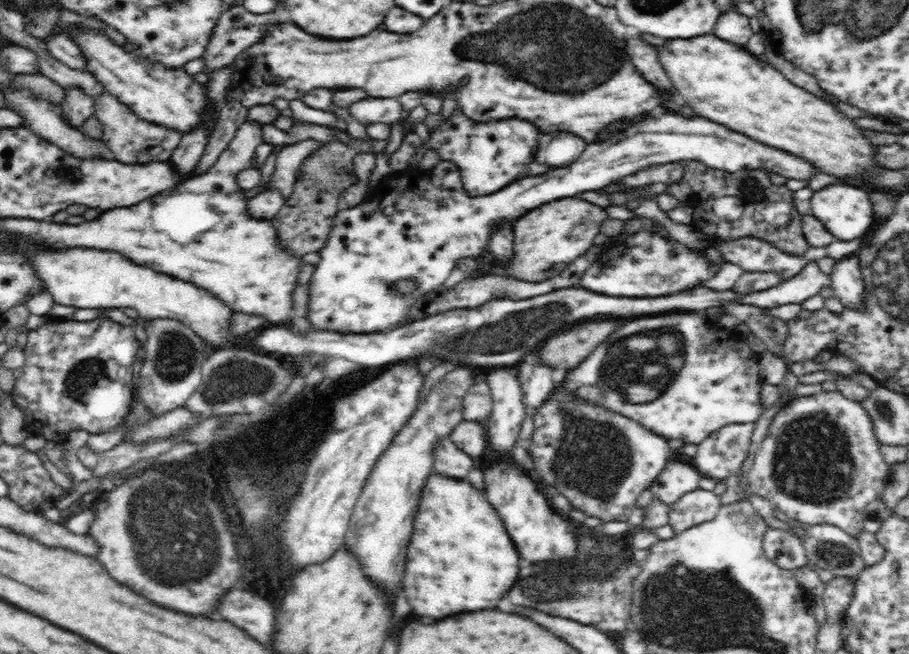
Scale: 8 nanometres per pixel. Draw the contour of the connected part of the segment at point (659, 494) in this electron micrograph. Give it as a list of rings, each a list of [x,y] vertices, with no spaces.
[[[670,460],[664,470],[656,477],[651,487],[651,493],[656,499],[670,506],[684,494],[697,490],[702,475],[689,464]]]

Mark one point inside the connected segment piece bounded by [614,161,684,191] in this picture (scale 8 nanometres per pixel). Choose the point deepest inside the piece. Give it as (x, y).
(670, 173)

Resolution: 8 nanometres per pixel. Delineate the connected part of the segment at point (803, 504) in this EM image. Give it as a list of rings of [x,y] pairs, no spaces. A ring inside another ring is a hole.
[[[821,391],[814,396],[796,397],[788,402],[786,406],[779,410],[772,420],[767,435],[760,443],[758,450],[755,452],[755,457],[752,461],[752,468],[748,471],[747,482],[751,492],[760,498],[768,499],[778,510],[787,514],[794,522],[803,522],[807,525],[831,524],[837,526],[847,532],[849,535],[856,537],[859,532],[863,531],[863,511],[870,502],[881,499],[886,488],[886,479],[890,474],[891,465],[886,464],[882,454],[880,454],[880,444],[876,441],[874,433],[874,423],[870,419],[870,415],[866,413],[862,404],[858,401],[846,399],[840,392],[825,392]]]

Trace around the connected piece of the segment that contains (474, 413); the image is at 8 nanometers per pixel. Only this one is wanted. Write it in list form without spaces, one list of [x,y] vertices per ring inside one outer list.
[[[480,377],[463,398],[463,420],[485,423],[492,413],[493,400],[486,378]]]

